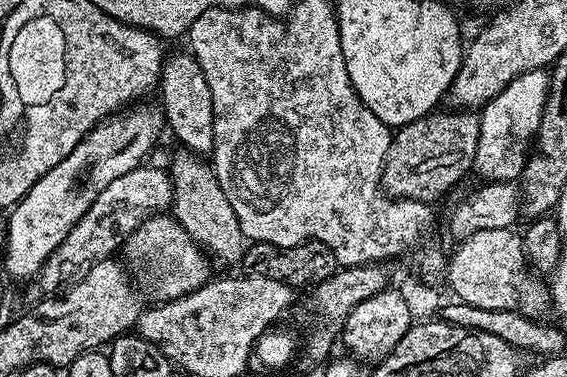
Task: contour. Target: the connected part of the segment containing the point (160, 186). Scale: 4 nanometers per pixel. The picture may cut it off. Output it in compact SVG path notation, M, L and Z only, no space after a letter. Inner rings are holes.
M141 164L131 169L109 185L94 200L82 220L72 228L61 248L64 250L88 250L101 260L111 257L129 235L148 217L167 211L173 203L173 182L168 170L154 168L151 164Z

